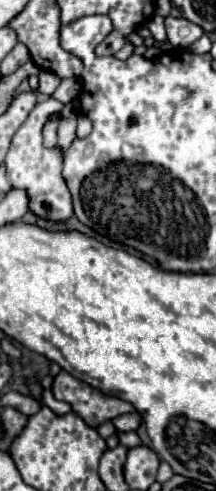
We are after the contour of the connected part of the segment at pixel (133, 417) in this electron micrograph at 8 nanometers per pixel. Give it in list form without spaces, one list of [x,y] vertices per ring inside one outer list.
[[[126,413],[126,415],[118,415],[114,421],[114,427],[118,431],[136,431],[140,425],[140,415],[138,413]]]

